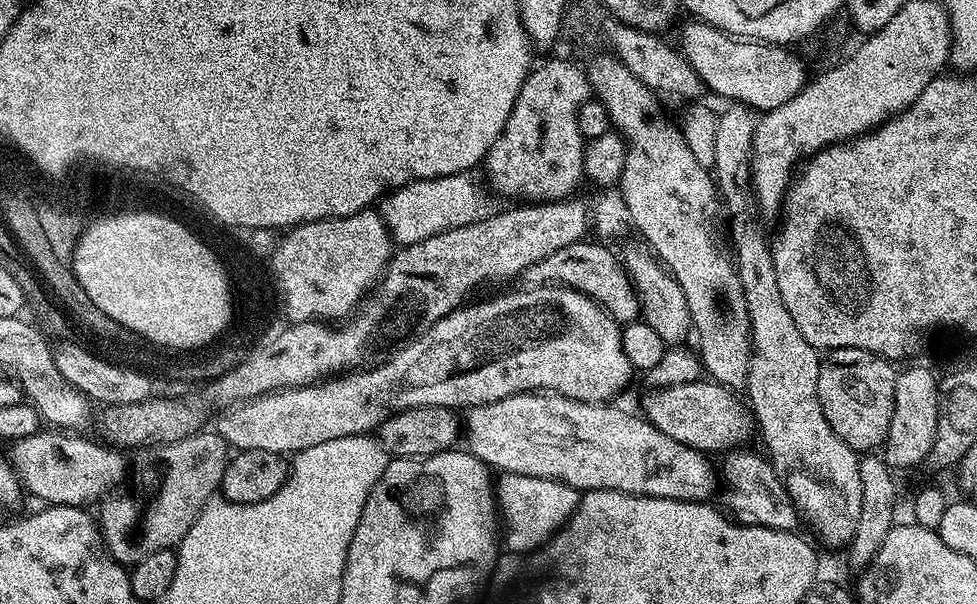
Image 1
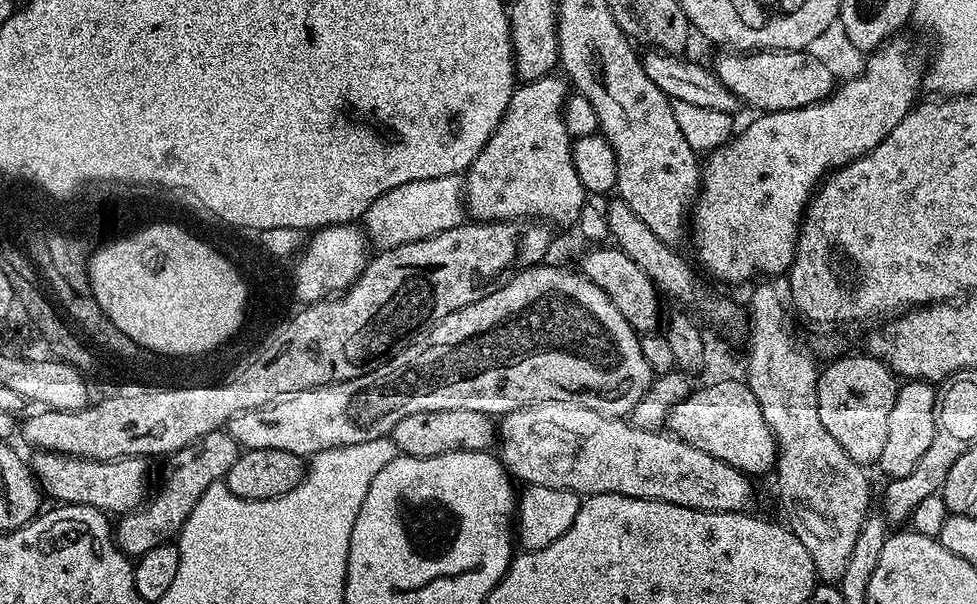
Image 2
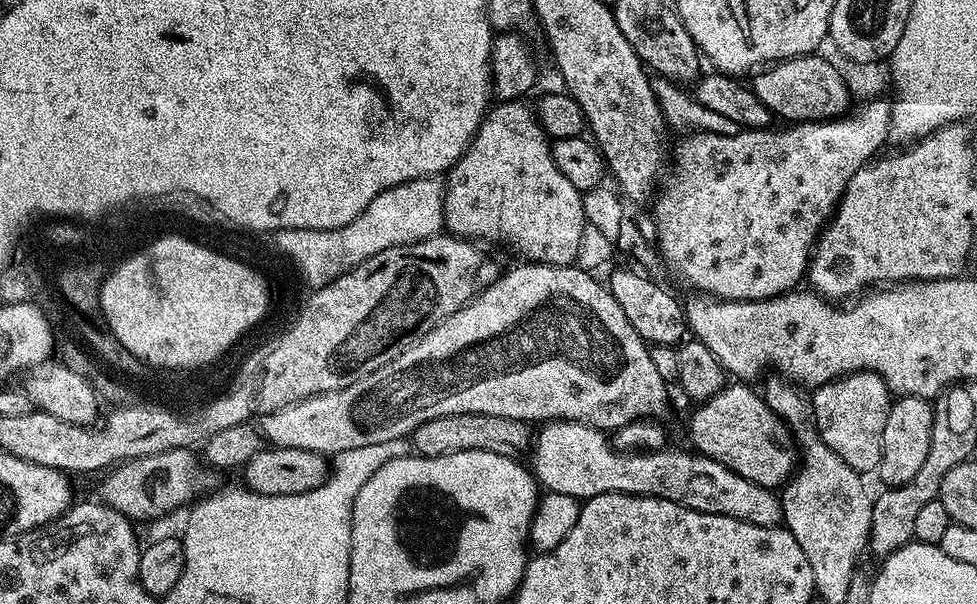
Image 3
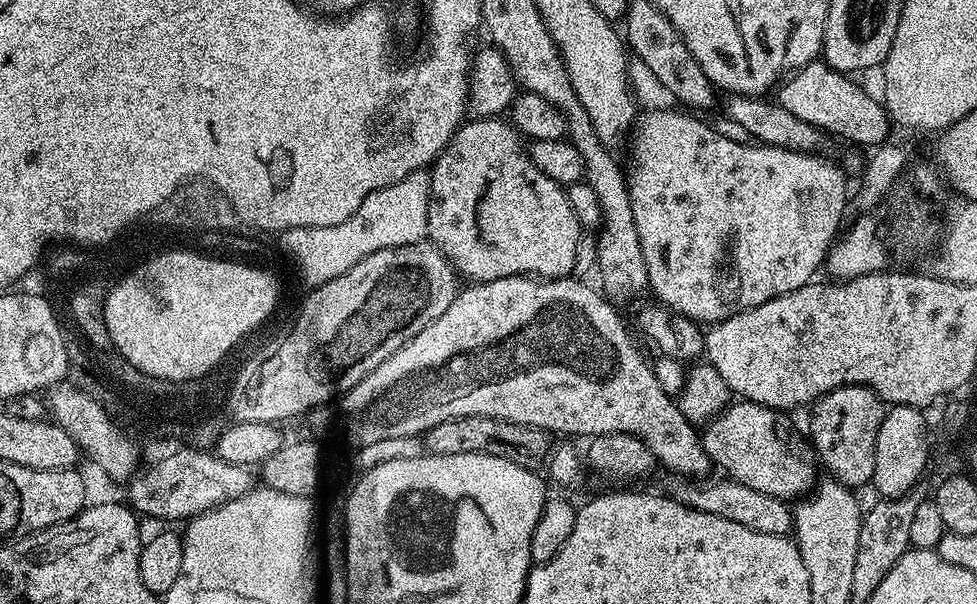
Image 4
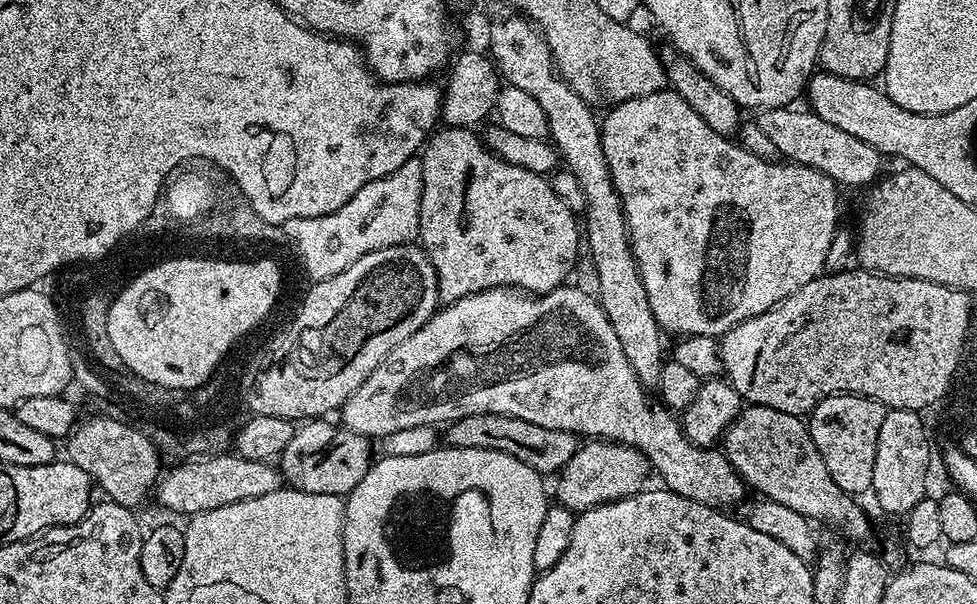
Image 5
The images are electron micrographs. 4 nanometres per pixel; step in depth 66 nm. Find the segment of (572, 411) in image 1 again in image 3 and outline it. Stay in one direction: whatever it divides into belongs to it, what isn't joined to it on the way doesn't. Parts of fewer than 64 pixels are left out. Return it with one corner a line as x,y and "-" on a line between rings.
554,420
543,425
541,432
534,436
531,471
539,487
548,492
570,494
581,502
598,494
626,494
627,496
656,496
659,500
669,500
675,504
685,504
690,510
706,514
722,514
726,518
738,518
754,526
775,528
783,521
784,511
780,509
780,497
771,488
763,488
722,466
709,456
688,452
668,452
669,450
621,450
601,429
573,420

